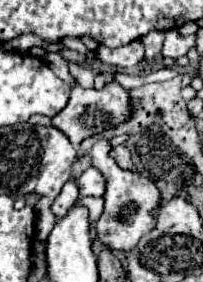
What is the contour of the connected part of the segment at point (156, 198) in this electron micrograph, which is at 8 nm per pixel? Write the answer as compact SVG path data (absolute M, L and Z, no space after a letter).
M107 138L97 140L91 150L91 162L93 166L105 176L107 180L107 190L105 190L105 210L101 218L95 222L95 238L103 242L109 250L119 250L119 252L129 252L137 242L141 240L143 234L153 230L157 224L157 206L161 206L161 194L153 182L149 182L145 176L139 172L131 170L121 170L113 158L109 158L111 144Z

